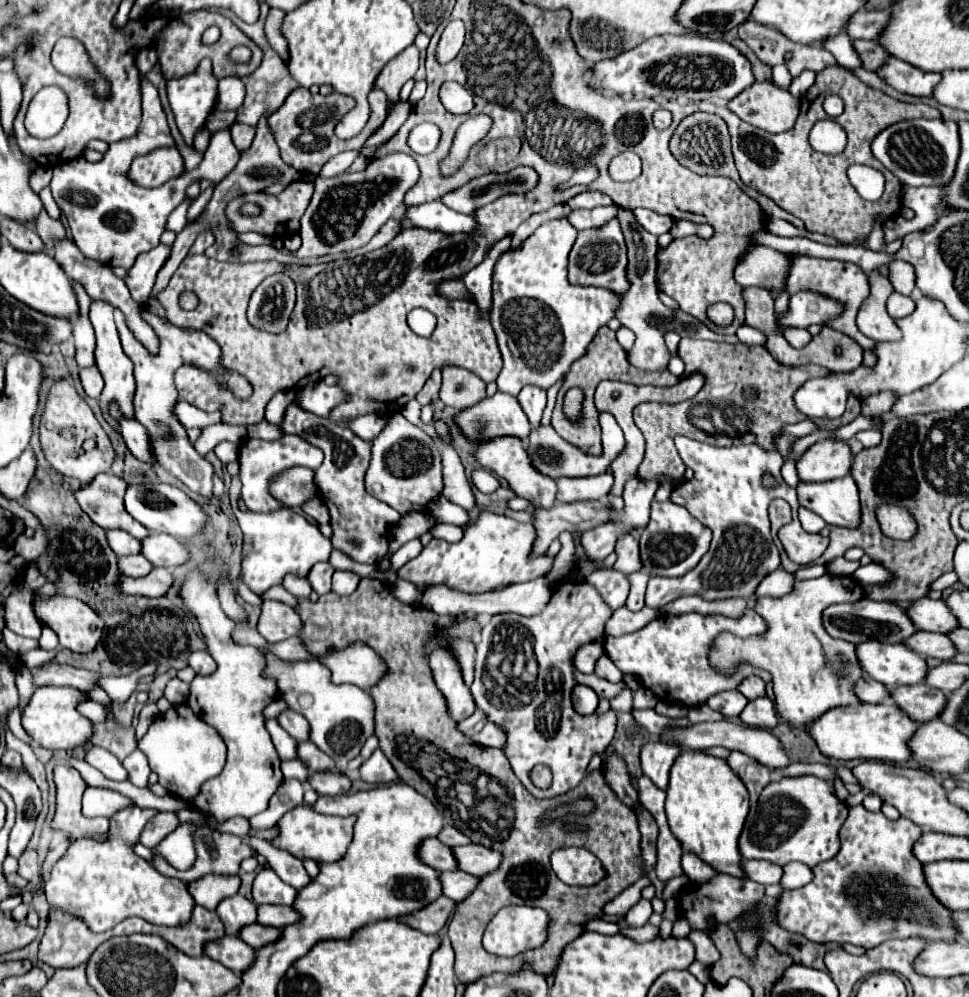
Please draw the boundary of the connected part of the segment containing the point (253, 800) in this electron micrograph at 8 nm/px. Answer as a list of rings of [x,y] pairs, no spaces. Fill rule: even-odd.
[[[191,570],[177,596],[197,620],[207,642],[207,649],[217,664],[217,670],[213,674],[195,676],[195,680],[191,682],[187,704],[195,716],[199,716],[205,724],[213,726],[219,732],[227,746],[227,762],[223,772],[207,780],[191,802],[197,810],[203,810],[217,822],[225,822],[233,816],[251,818],[267,810],[269,798],[283,782],[279,756],[265,730],[265,718],[261,714],[263,708],[277,698],[277,686],[273,680],[261,676],[261,670],[265,668],[261,652],[253,646],[237,646],[231,640],[231,630],[235,628],[235,624],[225,618],[217,600],[215,586],[213,582],[209,582],[209,576],[203,570]]]

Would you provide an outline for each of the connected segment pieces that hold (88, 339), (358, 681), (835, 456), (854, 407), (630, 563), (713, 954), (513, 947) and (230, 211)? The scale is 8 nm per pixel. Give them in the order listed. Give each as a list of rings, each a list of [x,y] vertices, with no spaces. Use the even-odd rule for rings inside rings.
[[[71,280],[71,286],[77,296],[77,304],[79,304],[79,318],[73,322],[73,340],[75,340],[75,348],[77,348],[75,360],[77,360],[79,368],[91,368],[91,366],[95,366],[95,332],[89,322],[91,298],[85,294],[81,282]]]
[[[353,644],[343,652],[329,652],[327,658],[319,658],[333,672],[333,682],[349,682],[359,688],[371,688],[377,684],[385,664],[381,658],[363,644]]]
[[[823,440],[805,450],[797,460],[799,480],[803,482],[825,482],[849,474],[853,462],[853,450],[841,440]]]
[[[849,396],[849,400],[847,400],[847,410],[845,410],[845,414],[841,416],[841,424],[849,424],[849,422],[853,422],[857,416],[859,416],[859,402],[857,402],[857,398]]]
[[[623,534],[617,538],[615,544],[615,554],[617,554],[617,562],[615,562],[615,570],[623,572],[623,574],[631,574],[633,570],[641,570],[641,560],[639,560],[639,546],[633,540],[633,536]]]
[[[693,930],[688,935],[691,944],[695,946],[695,958],[703,964],[715,964],[719,960],[719,950],[713,946],[711,938],[707,936],[706,931]]]
[[[507,906],[497,912],[483,934],[483,946],[491,954],[515,956],[529,948],[537,948],[547,936],[545,910],[529,906]]]
[[[299,180],[291,183],[288,187],[277,194],[277,196],[269,196],[269,194],[263,194],[263,192],[255,192],[255,194],[243,194],[243,196],[237,196],[233,198],[227,208],[225,208],[225,216],[229,220],[229,228],[233,232],[257,232],[257,234],[265,234],[265,236],[279,236],[279,228],[287,226],[287,232],[289,234],[299,234],[299,218],[303,216],[309,200],[311,200],[311,194],[314,191],[314,183],[308,180]],[[243,202],[257,202],[261,208],[263,208],[263,214],[257,216],[257,218],[247,218],[247,216],[241,216],[237,212],[239,204]]]

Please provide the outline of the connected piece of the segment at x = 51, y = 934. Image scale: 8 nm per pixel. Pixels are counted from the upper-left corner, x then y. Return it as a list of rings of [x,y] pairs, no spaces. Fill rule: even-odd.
[[[55,908],[55,912],[49,910],[49,920],[47,920],[47,928],[45,928],[45,934],[43,934],[43,938],[41,938],[41,944],[39,944],[39,954],[37,954],[37,958],[39,958],[41,962],[53,966],[53,968],[75,968],[75,966],[85,964],[85,962],[89,960],[89,954],[91,954],[101,942],[109,940],[113,934],[133,934],[135,930],[139,930],[139,928],[133,926],[133,920],[131,920],[131,922],[127,920],[127,922],[115,926],[115,930],[107,930],[107,932],[97,934],[97,932],[91,932],[89,926],[87,926],[83,920],[79,920],[79,918],[71,916],[71,914],[65,914],[65,912],[61,912],[61,910]]]

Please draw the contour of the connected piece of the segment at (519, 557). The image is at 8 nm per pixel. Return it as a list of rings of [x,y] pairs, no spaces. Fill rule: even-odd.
[[[479,512],[479,518],[465,526],[465,536],[457,544],[449,544],[445,540],[431,540],[423,552],[409,560],[397,574],[403,580],[409,580],[417,586],[417,590],[425,592],[429,586],[445,584],[459,592],[485,592],[497,590],[499,586],[509,586],[511,582],[535,580],[547,576],[553,568],[553,556],[541,554],[531,556],[537,530],[533,524],[523,524],[503,514],[493,512]]]

